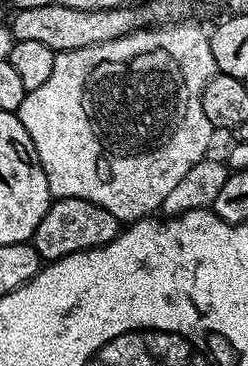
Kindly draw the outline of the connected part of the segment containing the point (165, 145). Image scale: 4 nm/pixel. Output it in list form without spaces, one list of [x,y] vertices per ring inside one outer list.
[[[168,22],[162,26],[144,26],[136,28],[134,32],[125,34],[116,40],[109,40],[104,44],[85,46],[81,50],[61,52],[56,55],[53,74],[37,90],[28,92],[21,102],[18,118],[21,126],[29,134],[39,159],[39,165],[45,170],[45,178],[49,182],[49,190],[55,198],[81,198],[85,202],[93,202],[97,206],[105,206],[109,214],[113,214],[121,222],[134,222],[158,213],[163,207],[165,198],[177,186],[186,173],[197,163],[204,160],[211,148],[213,129],[209,118],[205,118],[205,110],[201,106],[201,94],[205,86],[217,74],[213,62],[213,52],[208,33],[202,32],[195,24],[179,24]]]

